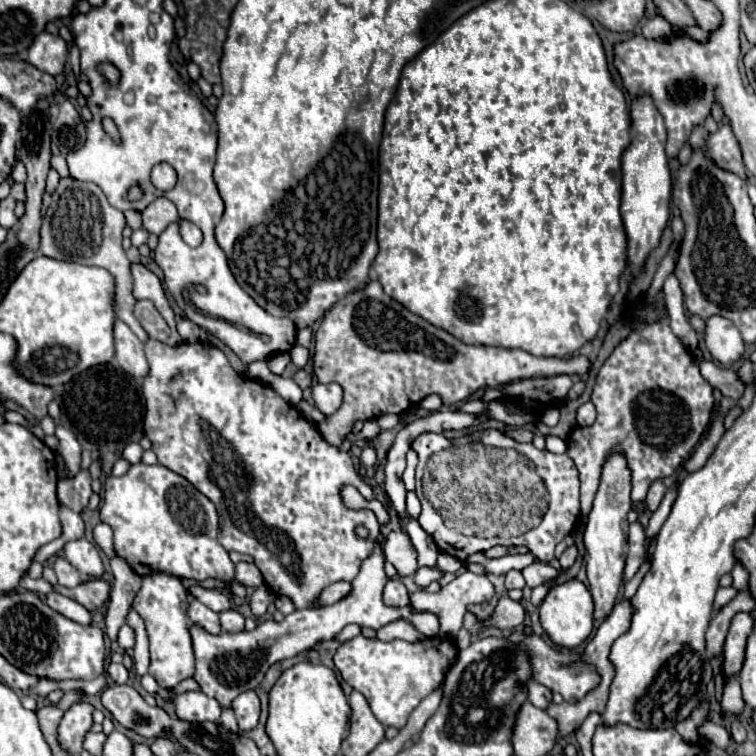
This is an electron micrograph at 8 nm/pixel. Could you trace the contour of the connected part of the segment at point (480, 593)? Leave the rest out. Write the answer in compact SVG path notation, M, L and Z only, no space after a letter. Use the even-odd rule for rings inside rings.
M464 571L462 575L456 575L454 581L450 581L446 587L442 587L440 593L428 593L428 591L416 591L410 595L412 599L412 609L414 611L432 611L438 613L440 619L440 629L442 629L442 637L450 637L456 639L460 627L462 627L462 619L466 613L466 607L472 603L482 603L488 601L494 595L494 587L492 583L486 579L486 575L474 575L470 571Z

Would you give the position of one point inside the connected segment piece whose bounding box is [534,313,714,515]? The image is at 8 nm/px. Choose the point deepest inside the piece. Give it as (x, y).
(652, 403)

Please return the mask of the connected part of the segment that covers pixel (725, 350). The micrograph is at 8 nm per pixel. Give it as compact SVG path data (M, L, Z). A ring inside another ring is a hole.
M712 315L706 319L704 343L712 357L724 365L734 363L744 353L744 341L738 329L730 319L722 315Z

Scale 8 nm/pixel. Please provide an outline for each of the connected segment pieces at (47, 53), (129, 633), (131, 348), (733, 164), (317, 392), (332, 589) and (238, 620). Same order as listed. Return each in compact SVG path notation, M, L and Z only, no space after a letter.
M40 33L34 37L32 45L28 47L26 61L44 73L58 75L64 69L66 57L68 57L68 47L62 37L56 37L50 33Z
M124 625L120 629L120 633L118 633L118 645L122 649L132 649L134 647L134 631L128 625Z
M120 319L114 321L114 347L116 361L126 373L130 373L132 377L144 377L148 373L148 361L144 355L142 341Z
M720 125L718 131L708 137L706 157L710 161L714 161L720 169L730 171L730 173L746 179L746 171L744 171L744 163L742 163L742 153L740 153L738 141L736 141L730 125Z
M316 383L312 387L312 399L324 415L332 415L342 403L342 387L338 383L328 383L328 385Z
M340 581L340 583L332 583L328 585L316 599L314 599L314 607L326 607L332 605L334 601L340 601L342 597L346 597L346 593L350 593L350 583Z
M230 609L230 611L224 611L220 615L220 625L226 631L242 631L244 629L244 617L236 609Z

